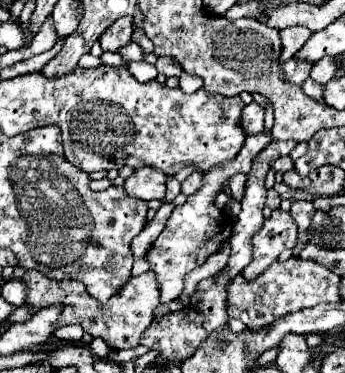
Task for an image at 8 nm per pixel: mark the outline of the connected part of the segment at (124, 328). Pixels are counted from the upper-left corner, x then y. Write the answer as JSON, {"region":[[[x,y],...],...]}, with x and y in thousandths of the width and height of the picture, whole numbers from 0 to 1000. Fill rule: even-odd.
{"region":[[[75,727],[64,737],[64,753],[81,764],[70,812],[87,823],[93,839],[104,839],[128,823],[145,823],[145,818],[180,818],[180,839],[174,839],[162,877],[186,877],[186,871],[209,871],[209,866],[232,871],[267,903],[301,909],[301,920],[325,941],[400,930],[406,898],[441,866],[446,828],[464,818],[464,807],[458,807],[464,780],[452,769],[452,737],[441,737],[441,727],[423,727],[400,743],[377,743],[371,759],[336,791],[325,791],[319,807],[307,807],[307,812],[290,812],[284,802],[255,791],[255,780],[238,759],[133,748],[110,727]]]}

